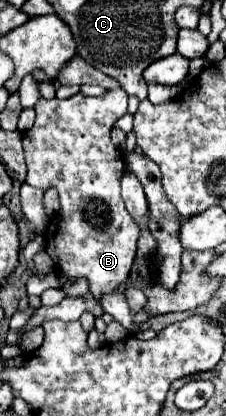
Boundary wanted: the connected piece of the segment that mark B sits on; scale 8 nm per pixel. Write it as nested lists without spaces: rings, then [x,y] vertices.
[[[124,89],[108,91],[102,97],[86,97],[82,93],[76,93],[74,97],[64,101],[40,97],[34,105],[34,127],[22,135],[28,165],[26,183],[40,189],[56,187],[60,193],[60,211],[56,213],[56,219],[52,219],[48,225],[50,235],[46,239],[46,253],[52,257],[54,265],[58,267],[58,273],[66,279],[88,279],[90,293],[96,301],[100,301],[106,293],[118,291],[118,287],[128,279],[136,255],[136,239],[140,233],[140,227],[128,215],[120,197],[120,177],[126,173],[124,153],[116,149],[110,141],[110,129],[114,121],[126,113],[126,105],[128,95]]]

